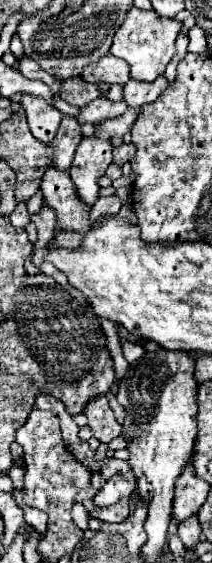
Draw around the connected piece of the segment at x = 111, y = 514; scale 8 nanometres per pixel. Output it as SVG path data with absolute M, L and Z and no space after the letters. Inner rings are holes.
M118 501L116 505L110 505L110 507L104 507L104 509L94 507L92 511L88 511L88 517L94 517L102 523L122 523L122 521L126 521L128 515L130 515L128 501Z

